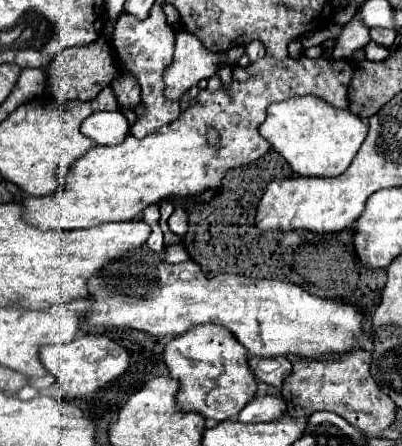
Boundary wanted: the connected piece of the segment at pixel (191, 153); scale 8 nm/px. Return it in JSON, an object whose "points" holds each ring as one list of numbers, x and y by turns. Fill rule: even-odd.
{"points":[[261,58,247,68,237,66,233,70,233,82,231,90,217,90,209,94,207,90,199,92,199,104,187,108,179,120,165,124,157,128,157,132,151,132,143,140,137,140,135,136,127,136,125,142,117,146,95,146,87,154,83,154,79,160,75,160,65,172,61,172,61,188,55,194,43,196,43,198,25,198,23,200,23,216,27,224,33,224,39,230,79,230,89,228,105,222,127,222,135,218,139,212,143,212,147,206,161,202,167,196,193,196,201,194,205,190,217,190,225,172,237,166,245,166,249,162,255,162,269,150,269,142,265,142,259,136,259,126,265,120,267,106,271,102,289,100,293,96,305,96,313,94,335,108,347,108,347,86,353,74,353,66,349,62,343,62,343,72,337,70,335,64,327,58,301,58,291,60,285,58,283,62,277,62,275,58],[213,126,219,130,221,140,217,146,207,144,207,128]]}

